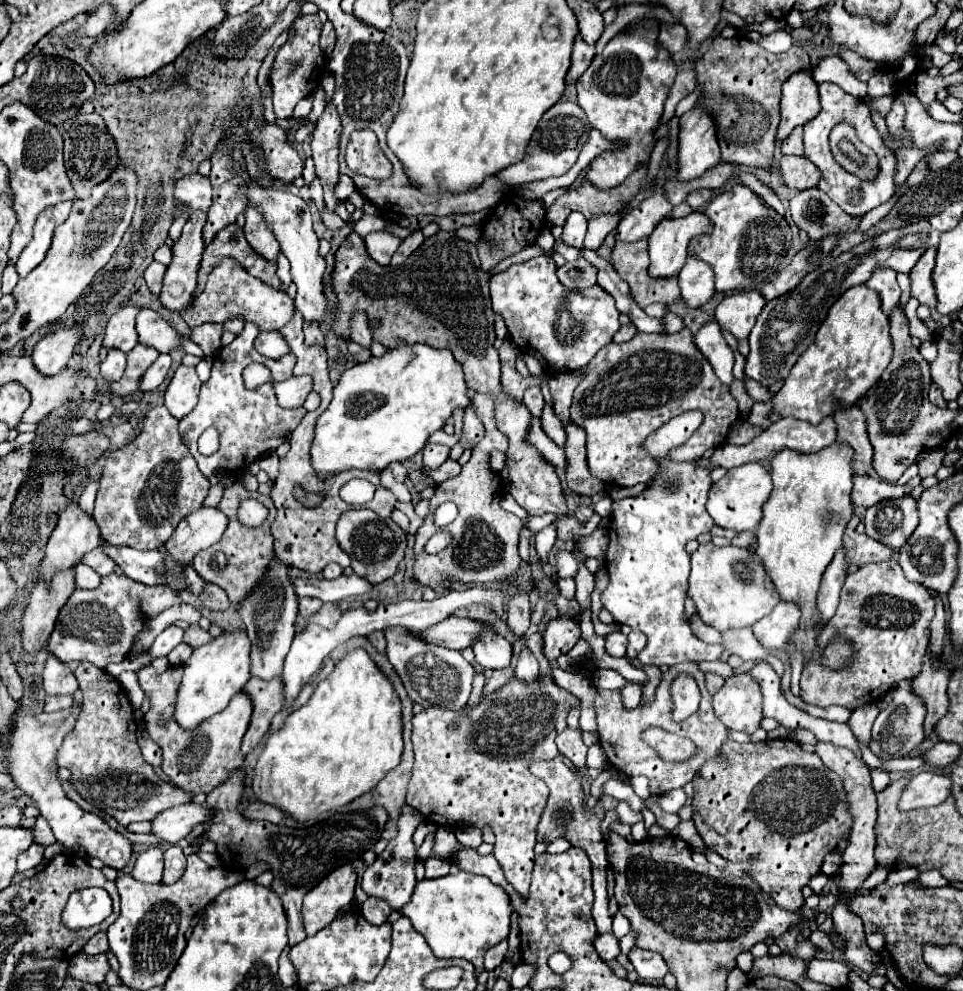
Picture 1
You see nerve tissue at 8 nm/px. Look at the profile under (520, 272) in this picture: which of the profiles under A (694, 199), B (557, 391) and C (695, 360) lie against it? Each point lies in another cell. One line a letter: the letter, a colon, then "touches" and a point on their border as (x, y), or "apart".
A: apart
B: touches (563, 372)
C: touches (594, 355)

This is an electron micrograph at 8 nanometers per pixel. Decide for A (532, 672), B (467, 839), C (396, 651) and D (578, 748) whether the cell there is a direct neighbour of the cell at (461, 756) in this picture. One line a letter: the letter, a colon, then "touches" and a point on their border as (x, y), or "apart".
A: touches (526, 681)
B: touches (469, 825)
C: touches (438, 705)
D: touches (556, 743)

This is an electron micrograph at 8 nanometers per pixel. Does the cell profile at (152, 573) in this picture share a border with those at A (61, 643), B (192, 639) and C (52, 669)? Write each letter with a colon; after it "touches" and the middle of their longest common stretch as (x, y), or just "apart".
A: touches (142, 582)
B: apart
C: apart

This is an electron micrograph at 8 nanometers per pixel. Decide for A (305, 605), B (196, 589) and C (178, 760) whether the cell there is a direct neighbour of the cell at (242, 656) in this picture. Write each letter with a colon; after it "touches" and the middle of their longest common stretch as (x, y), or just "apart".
A: apart
B: apart
C: touches (201, 722)

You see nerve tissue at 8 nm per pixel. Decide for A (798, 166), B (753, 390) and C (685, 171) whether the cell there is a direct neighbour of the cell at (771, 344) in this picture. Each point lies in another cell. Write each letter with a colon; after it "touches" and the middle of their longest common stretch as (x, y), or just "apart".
A: apart
B: touches (757, 382)
C: apart

